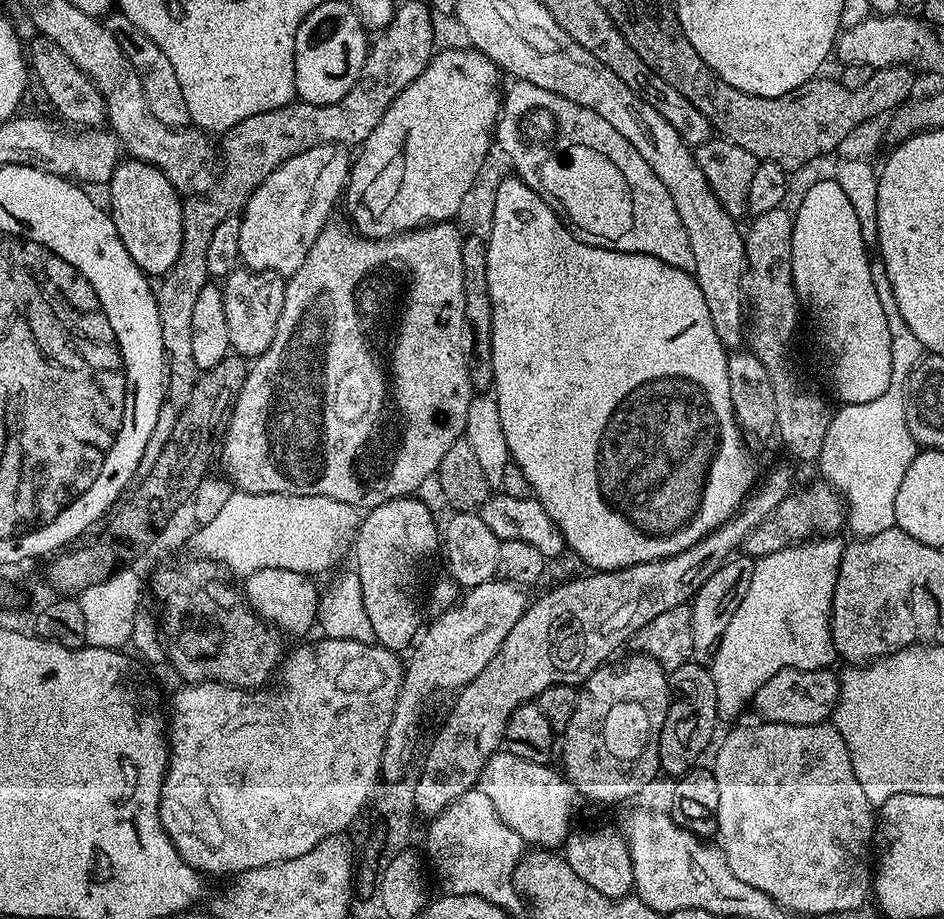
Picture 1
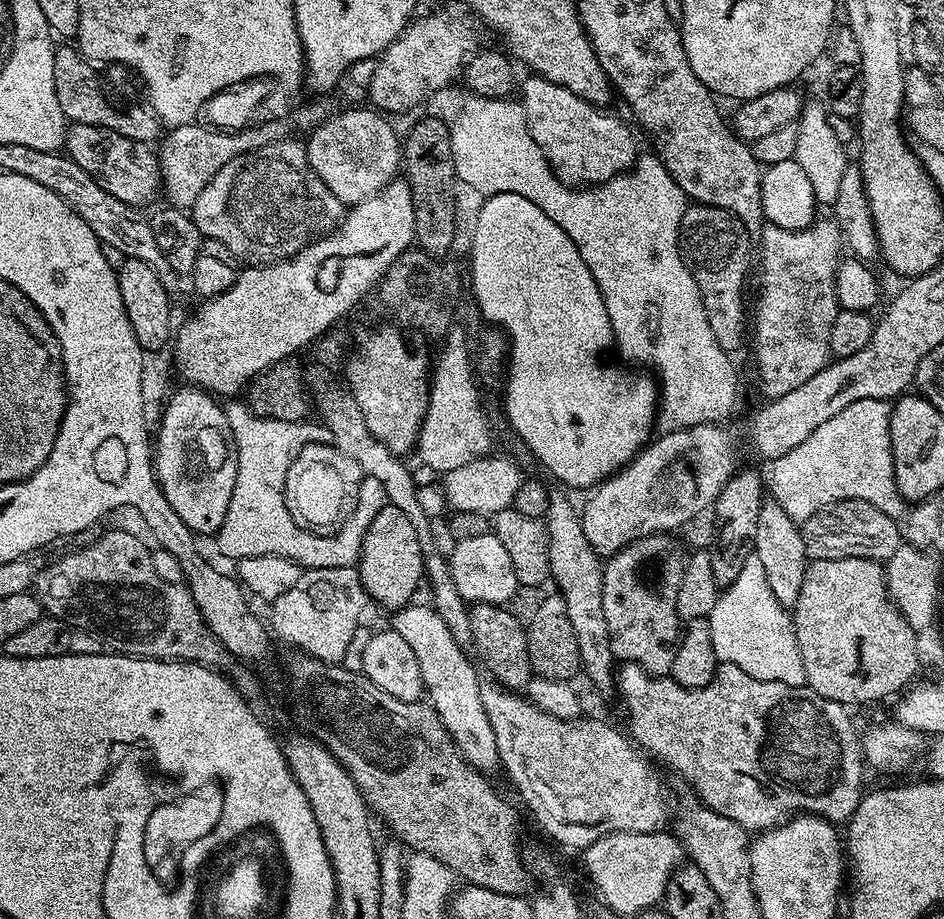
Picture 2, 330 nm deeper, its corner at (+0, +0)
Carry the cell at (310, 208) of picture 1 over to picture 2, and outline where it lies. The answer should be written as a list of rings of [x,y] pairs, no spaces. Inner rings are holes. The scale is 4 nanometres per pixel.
[[[371,107],[350,108],[346,112],[329,115],[327,120],[311,129],[312,137],[306,140],[310,166],[330,186],[330,190],[345,206],[351,206],[381,192],[391,180],[397,179],[402,168],[402,140],[384,120],[379,111]]]

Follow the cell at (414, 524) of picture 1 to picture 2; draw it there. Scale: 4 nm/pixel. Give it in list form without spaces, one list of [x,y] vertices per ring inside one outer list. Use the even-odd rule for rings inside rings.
[[[384,505],[366,532],[358,561],[358,571],[369,597],[375,603],[377,601],[388,607],[388,610],[402,608],[411,603],[420,580],[422,584],[425,575],[425,555],[425,549],[418,542],[417,531],[414,530],[410,518],[398,507]]]

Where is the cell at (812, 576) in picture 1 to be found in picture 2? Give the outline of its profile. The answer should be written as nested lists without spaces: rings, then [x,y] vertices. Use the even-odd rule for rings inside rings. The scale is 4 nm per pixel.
[[[755,554],[746,558],[746,566],[742,566],[741,573],[738,578],[734,578],[731,586],[721,591],[707,622],[710,626],[710,638],[714,642],[714,654],[720,664],[738,666],[746,670],[746,674],[759,680],[777,680],[783,684],[793,684],[796,688],[807,685],[802,654],[796,641],[796,626],[792,623],[789,609],[780,604],[778,598],[774,598],[774,590],[770,590],[770,582],[766,582],[766,569]]]

